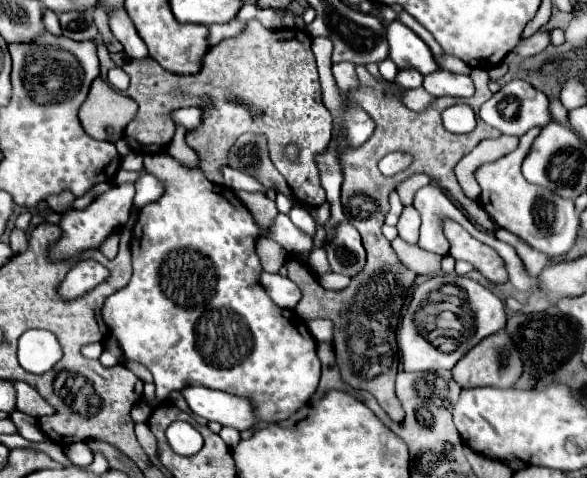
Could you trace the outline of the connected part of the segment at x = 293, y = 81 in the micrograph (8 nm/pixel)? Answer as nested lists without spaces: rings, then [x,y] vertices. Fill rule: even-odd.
[[[250,19],[244,27],[244,33],[220,41],[206,53],[202,69],[196,75],[168,73],[152,57],[124,63],[124,69],[152,69],[152,73],[156,73],[156,81],[160,81],[160,89],[168,89],[168,93],[178,95],[172,97],[160,91],[160,95],[144,95],[144,105],[138,103],[136,119],[144,123],[144,153],[160,153],[164,145],[170,143],[170,113],[174,109],[196,107],[188,101],[200,101],[200,107],[204,111],[204,123],[196,131],[187,133],[185,140],[202,157],[202,171],[210,181],[218,185],[224,183],[220,165],[226,165],[228,149],[236,143],[236,139],[242,133],[256,133],[268,139],[270,158],[276,169],[286,177],[294,197],[302,205],[318,207],[326,201],[326,193],[320,185],[316,157],[322,151],[326,151],[330,143],[332,115],[322,103],[316,59],[310,49],[310,43],[312,39],[306,31],[270,31],[262,27],[260,21]],[[180,97],[188,97],[188,101],[180,101]],[[264,109],[272,109],[268,121],[264,121]],[[290,141],[302,141],[302,157],[296,161],[288,161],[284,157],[284,149]]]

